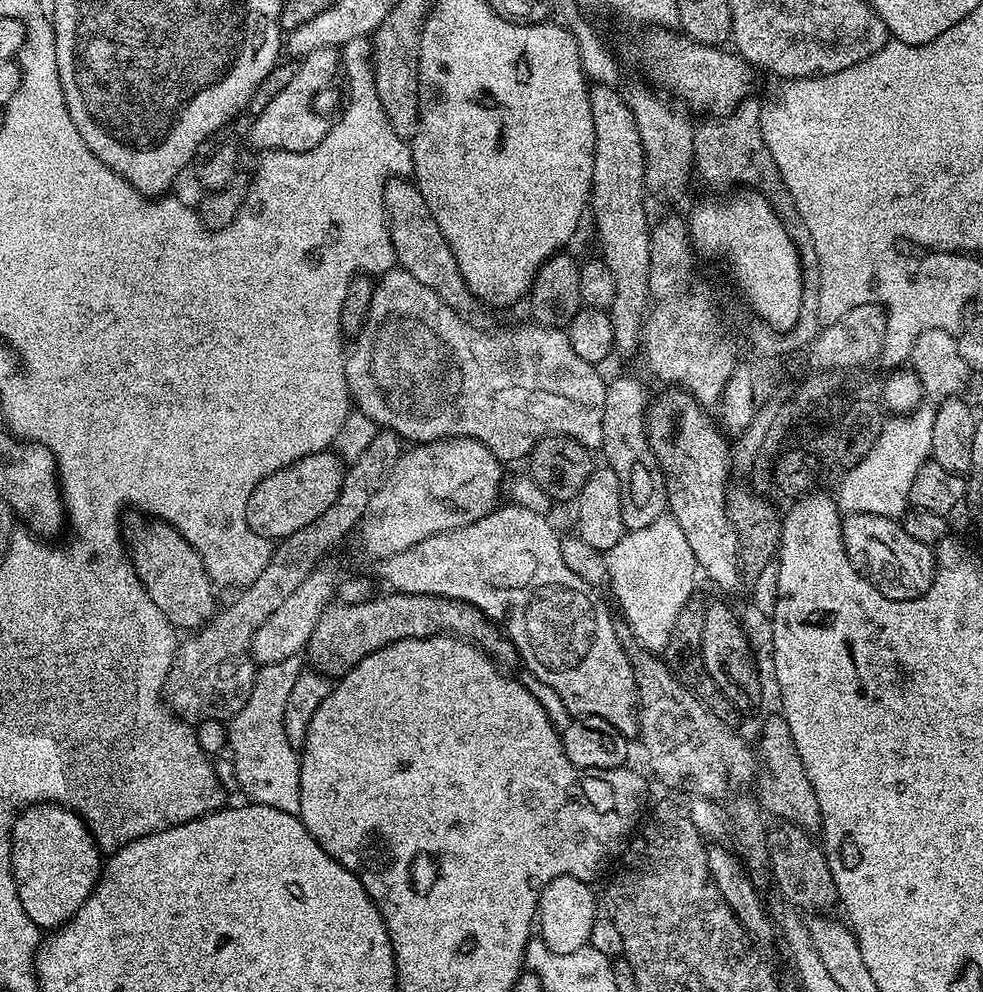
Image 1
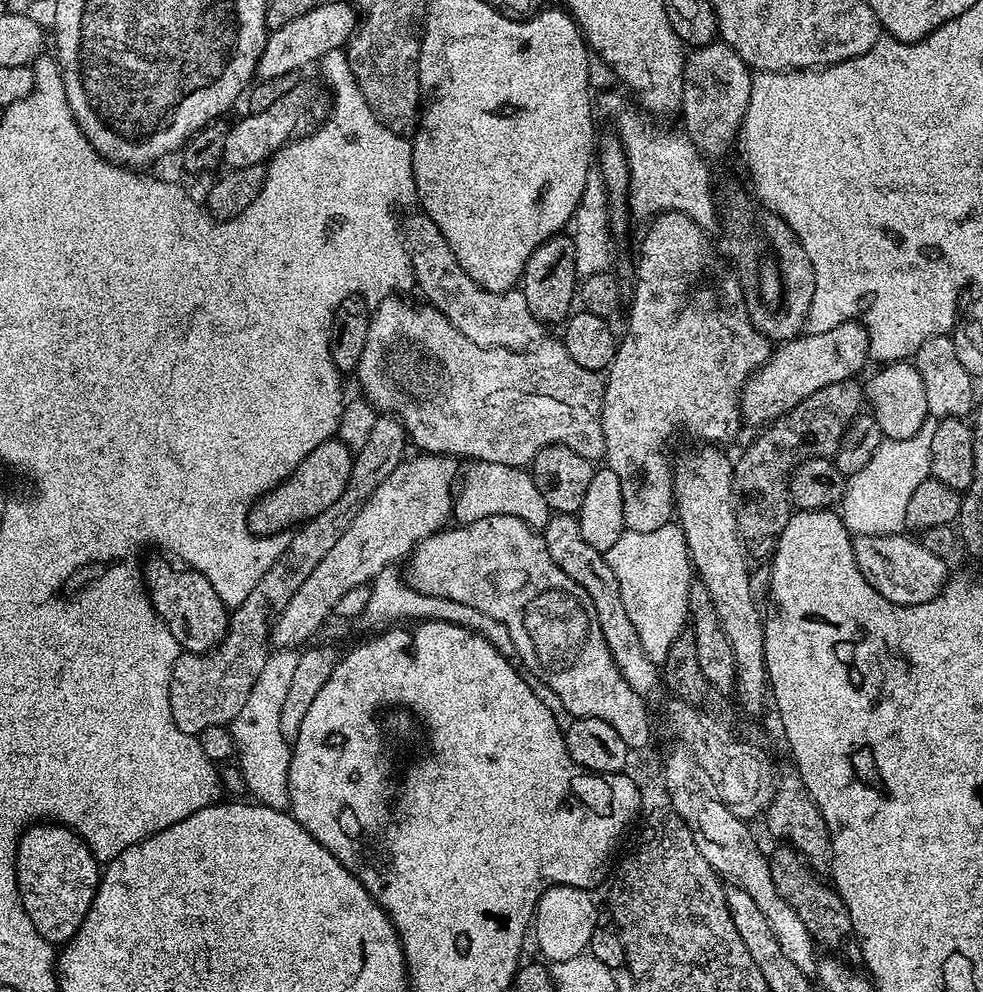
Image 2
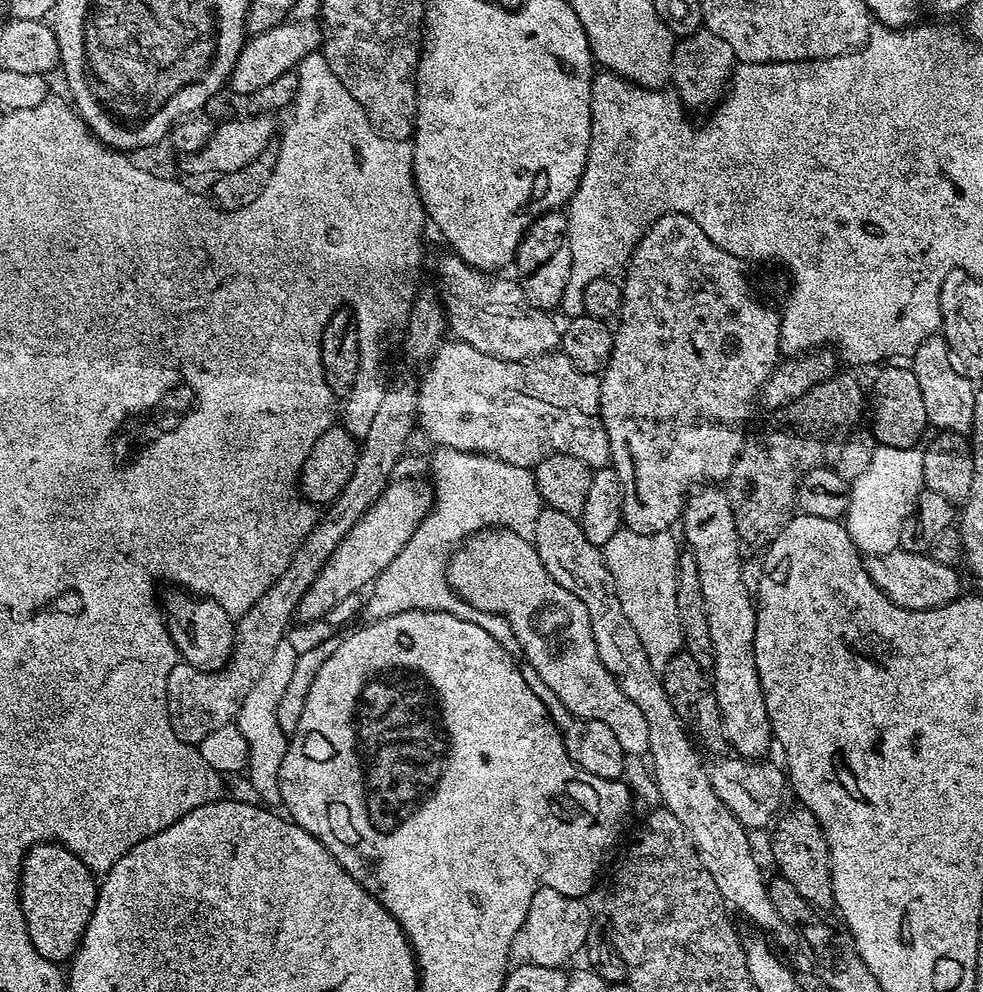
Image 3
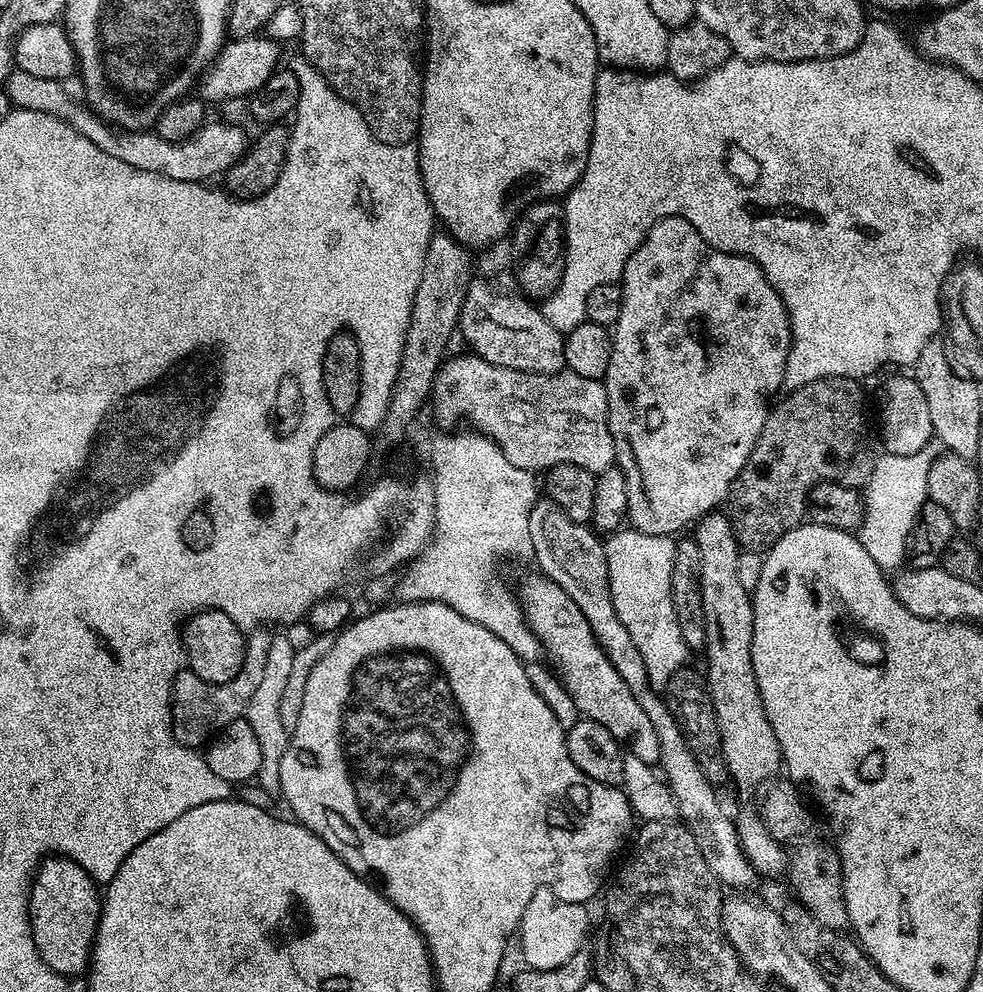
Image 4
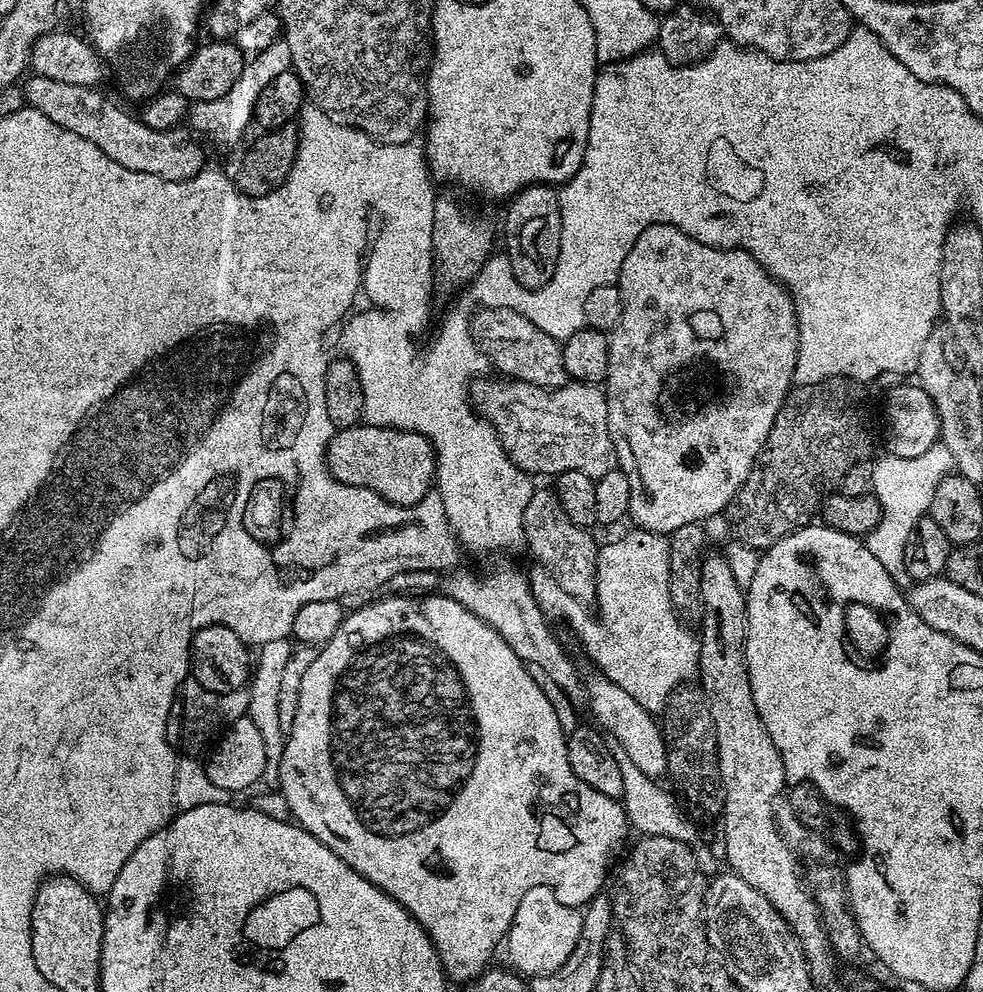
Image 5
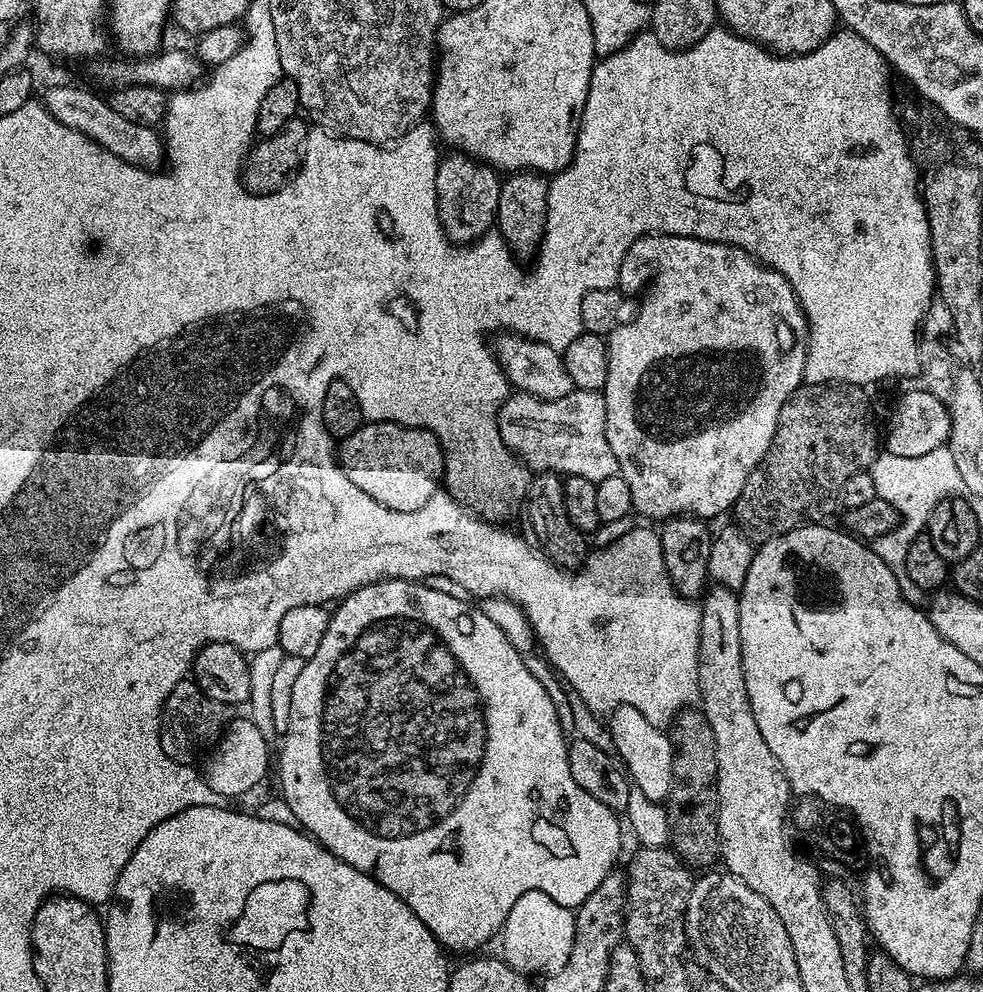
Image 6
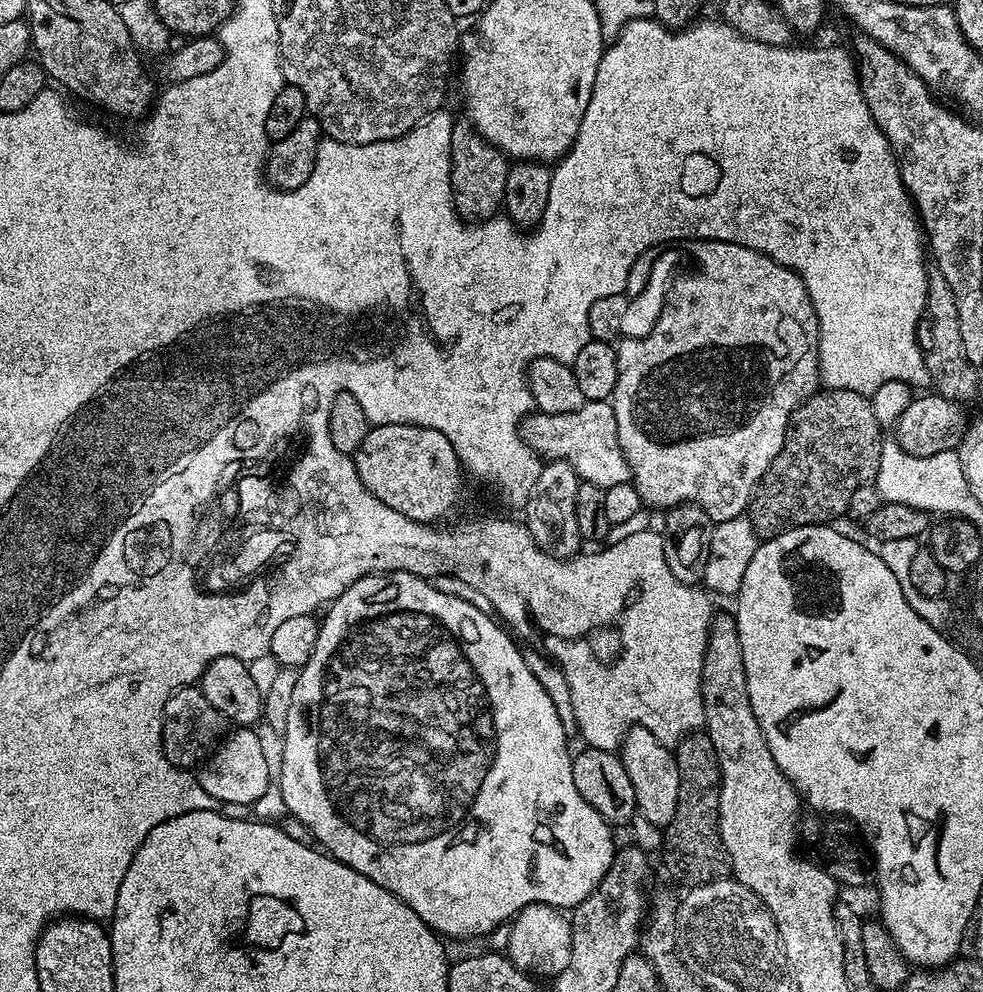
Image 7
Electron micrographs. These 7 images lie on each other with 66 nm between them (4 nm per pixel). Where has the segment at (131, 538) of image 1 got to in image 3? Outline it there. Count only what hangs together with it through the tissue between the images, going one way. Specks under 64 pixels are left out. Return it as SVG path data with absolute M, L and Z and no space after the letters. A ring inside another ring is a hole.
M172 590L168 597L163 597L162 611L164 619L168 622L168 633L174 642L179 659L185 664L194 666L198 670L217 672L218 669L228 665L228 659L232 656L232 648L236 642L237 621L218 602L197 596L187 590Z

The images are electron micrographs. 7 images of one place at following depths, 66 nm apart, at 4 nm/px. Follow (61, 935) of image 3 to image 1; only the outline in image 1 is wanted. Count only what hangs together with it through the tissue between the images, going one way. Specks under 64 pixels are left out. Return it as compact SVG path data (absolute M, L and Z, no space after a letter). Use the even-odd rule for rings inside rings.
M30 804L12 824L12 877L22 902L22 910L34 922L37 929L55 930L90 898L96 881L100 878L102 853L96 847L96 839L77 812L63 808L61 804Z

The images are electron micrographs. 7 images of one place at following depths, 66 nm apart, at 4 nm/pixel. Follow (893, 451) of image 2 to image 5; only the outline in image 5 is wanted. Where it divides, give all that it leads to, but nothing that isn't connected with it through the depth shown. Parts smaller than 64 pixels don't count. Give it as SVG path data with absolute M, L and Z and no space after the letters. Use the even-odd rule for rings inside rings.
M937 442L930 446L924 454L914 458L900 458L885 455L885 460L875 461L874 464L874 486L872 492L880 503L880 521L876 529L866 536L866 543L870 554L882 562L886 574L901 588L907 590L912 587L913 581L910 574L906 574L904 555L906 554L906 542L910 534L916 529L916 524L921 518L929 515L931 499L934 490L942 482L944 476L953 471L954 465L950 458L950 450Z

